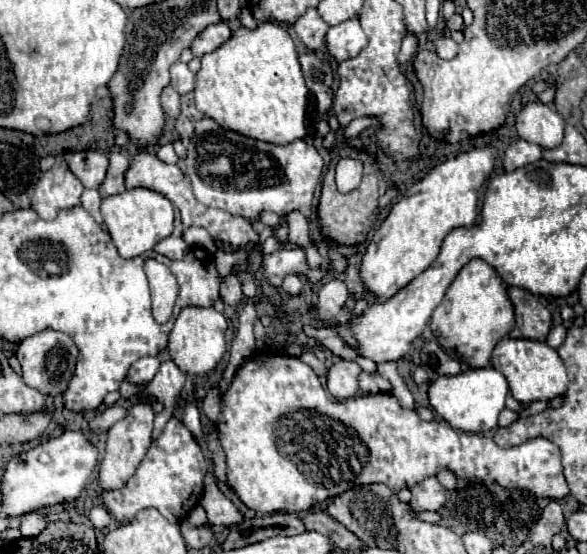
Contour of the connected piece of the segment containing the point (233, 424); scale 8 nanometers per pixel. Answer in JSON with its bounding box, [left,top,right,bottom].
[204,353,570,513]

